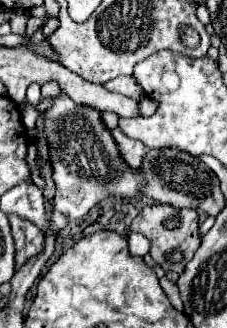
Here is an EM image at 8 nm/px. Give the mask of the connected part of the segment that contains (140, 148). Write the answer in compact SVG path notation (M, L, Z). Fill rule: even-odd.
M113 128L111 134L117 140L117 148L119 148L119 154L125 160L125 164L129 168L133 168L133 170L139 168L141 166L141 160L145 156L145 150L147 150L145 144L141 144L139 140L129 140L129 136L125 136L119 128Z

